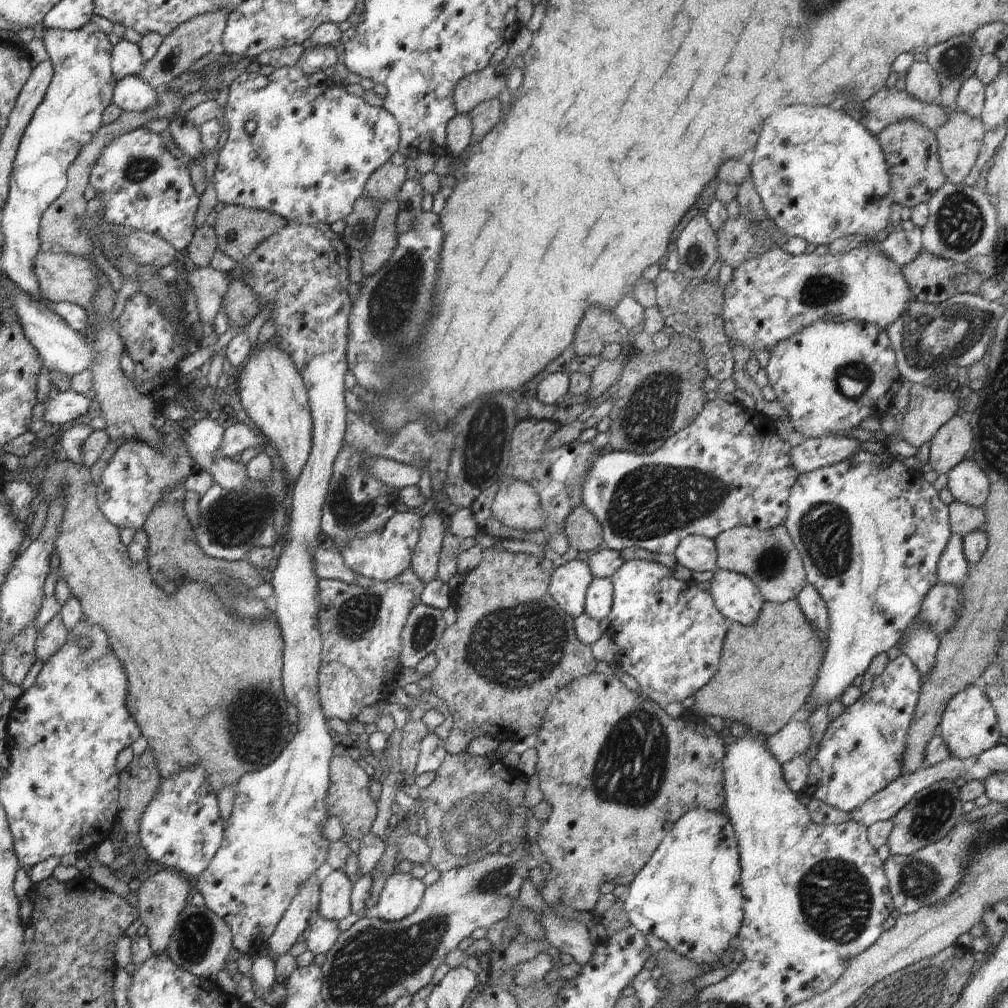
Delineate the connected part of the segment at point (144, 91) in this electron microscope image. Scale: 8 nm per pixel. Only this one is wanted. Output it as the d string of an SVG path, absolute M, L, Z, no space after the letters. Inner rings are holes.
M139 75L125 76L115 83L113 103L123 111L142 113L153 109L159 102L158 91L154 90Z

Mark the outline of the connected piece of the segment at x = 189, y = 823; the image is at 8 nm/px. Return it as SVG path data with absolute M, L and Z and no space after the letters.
M189 767L174 777L163 779L161 789L140 819L140 842L149 860L172 867L186 878L197 878L206 870L224 836L217 795L207 784L205 770L201 767Z

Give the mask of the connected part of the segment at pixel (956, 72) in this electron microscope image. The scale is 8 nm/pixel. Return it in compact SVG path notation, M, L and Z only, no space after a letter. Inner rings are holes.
M962 35L929 48L926 54L927 62L939 76L941 91L937 103L951 117L957 110L960 87L975 76L983 52L972 35Z

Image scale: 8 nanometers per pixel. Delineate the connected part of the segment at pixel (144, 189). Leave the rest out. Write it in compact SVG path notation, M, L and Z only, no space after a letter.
M140 127L117 136L97 158L96 164L89 174L89 183L104 201L106 222L132 226L138 231L146 231L161 236L177 251L186 250L192 242L193 234L197 229L194 226L194 216L198 202L200 202L200 196L195 191L187 166L171 155L171 152L166 148L166 140L162 135Z

